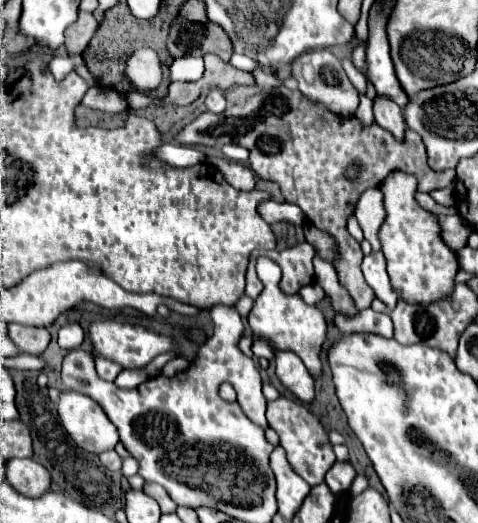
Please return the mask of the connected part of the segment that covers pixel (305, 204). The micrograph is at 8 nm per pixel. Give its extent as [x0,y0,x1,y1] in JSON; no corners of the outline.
[178,86,456,310]

